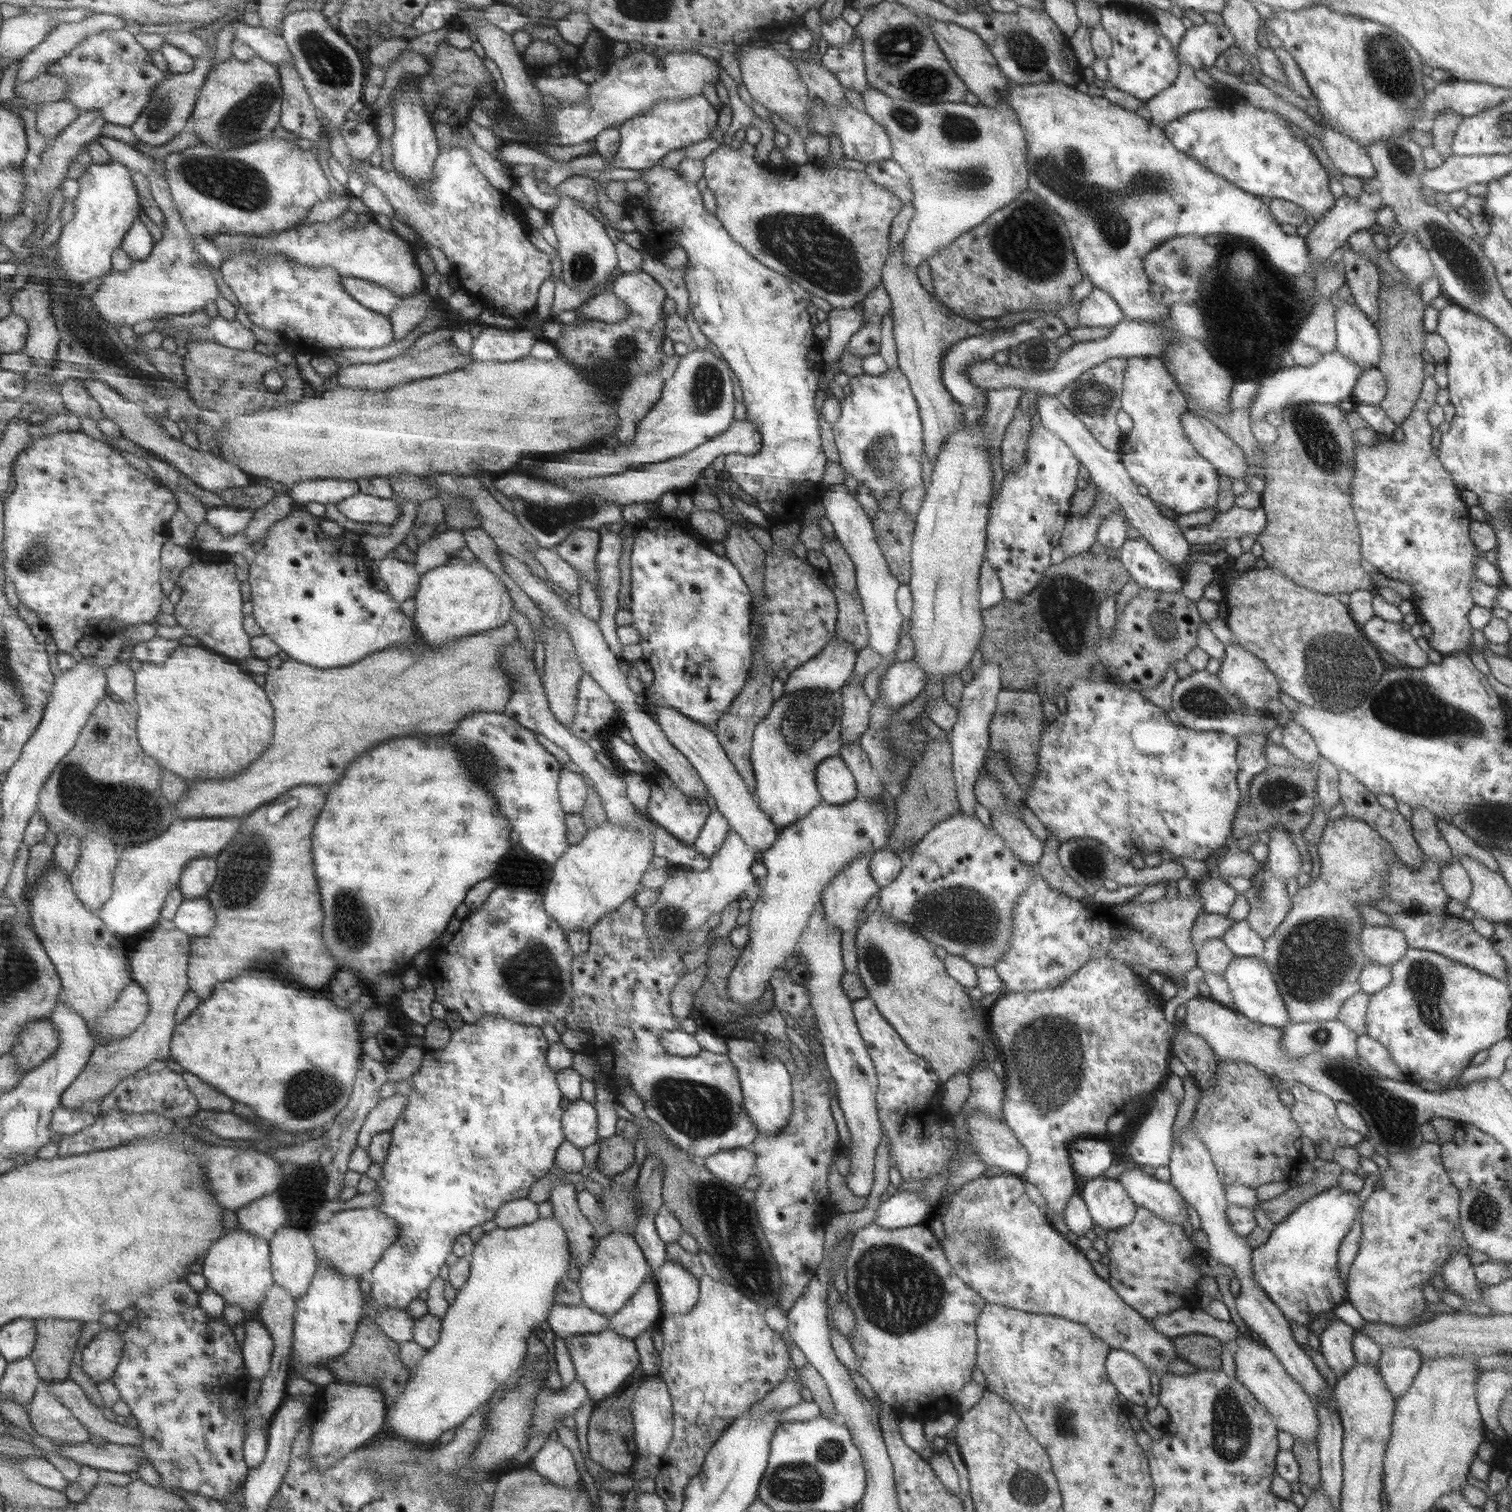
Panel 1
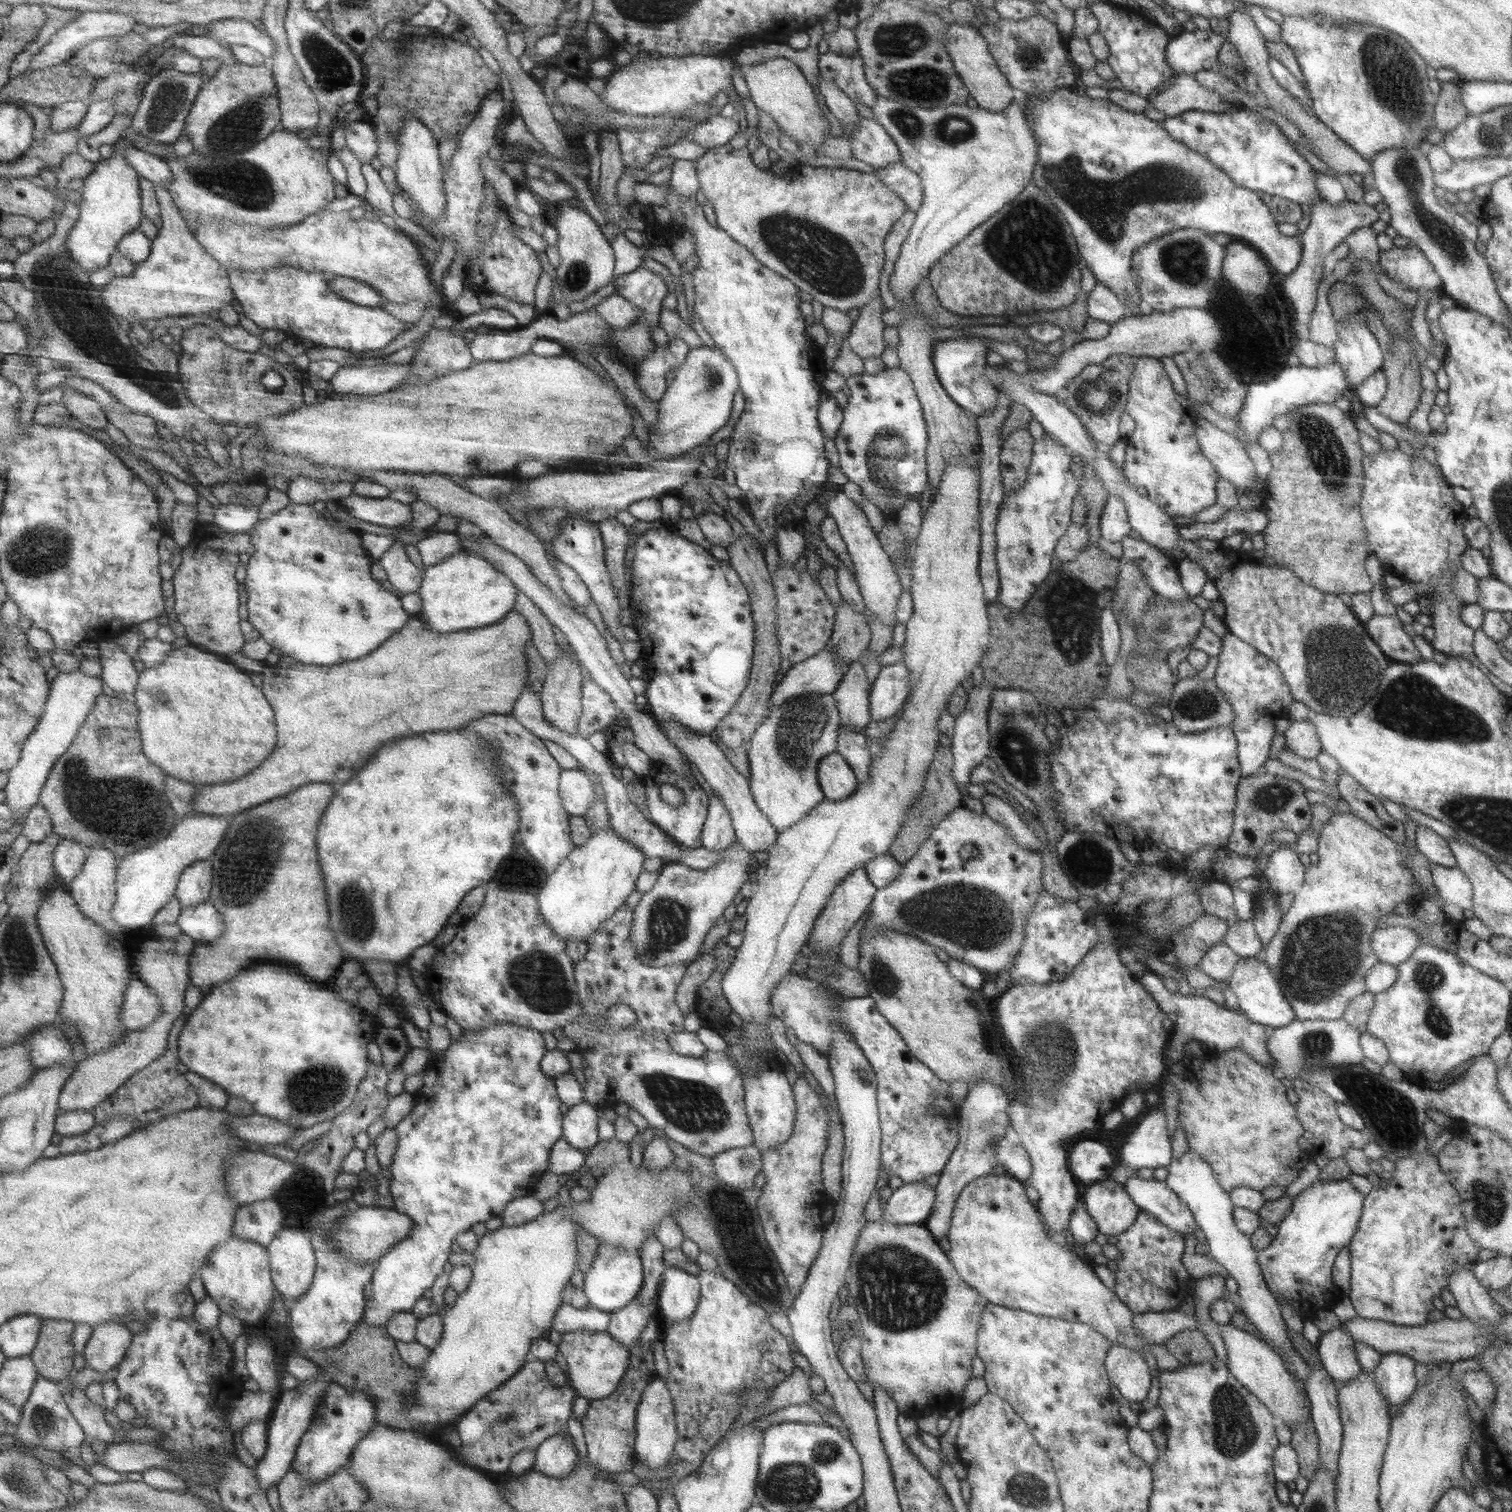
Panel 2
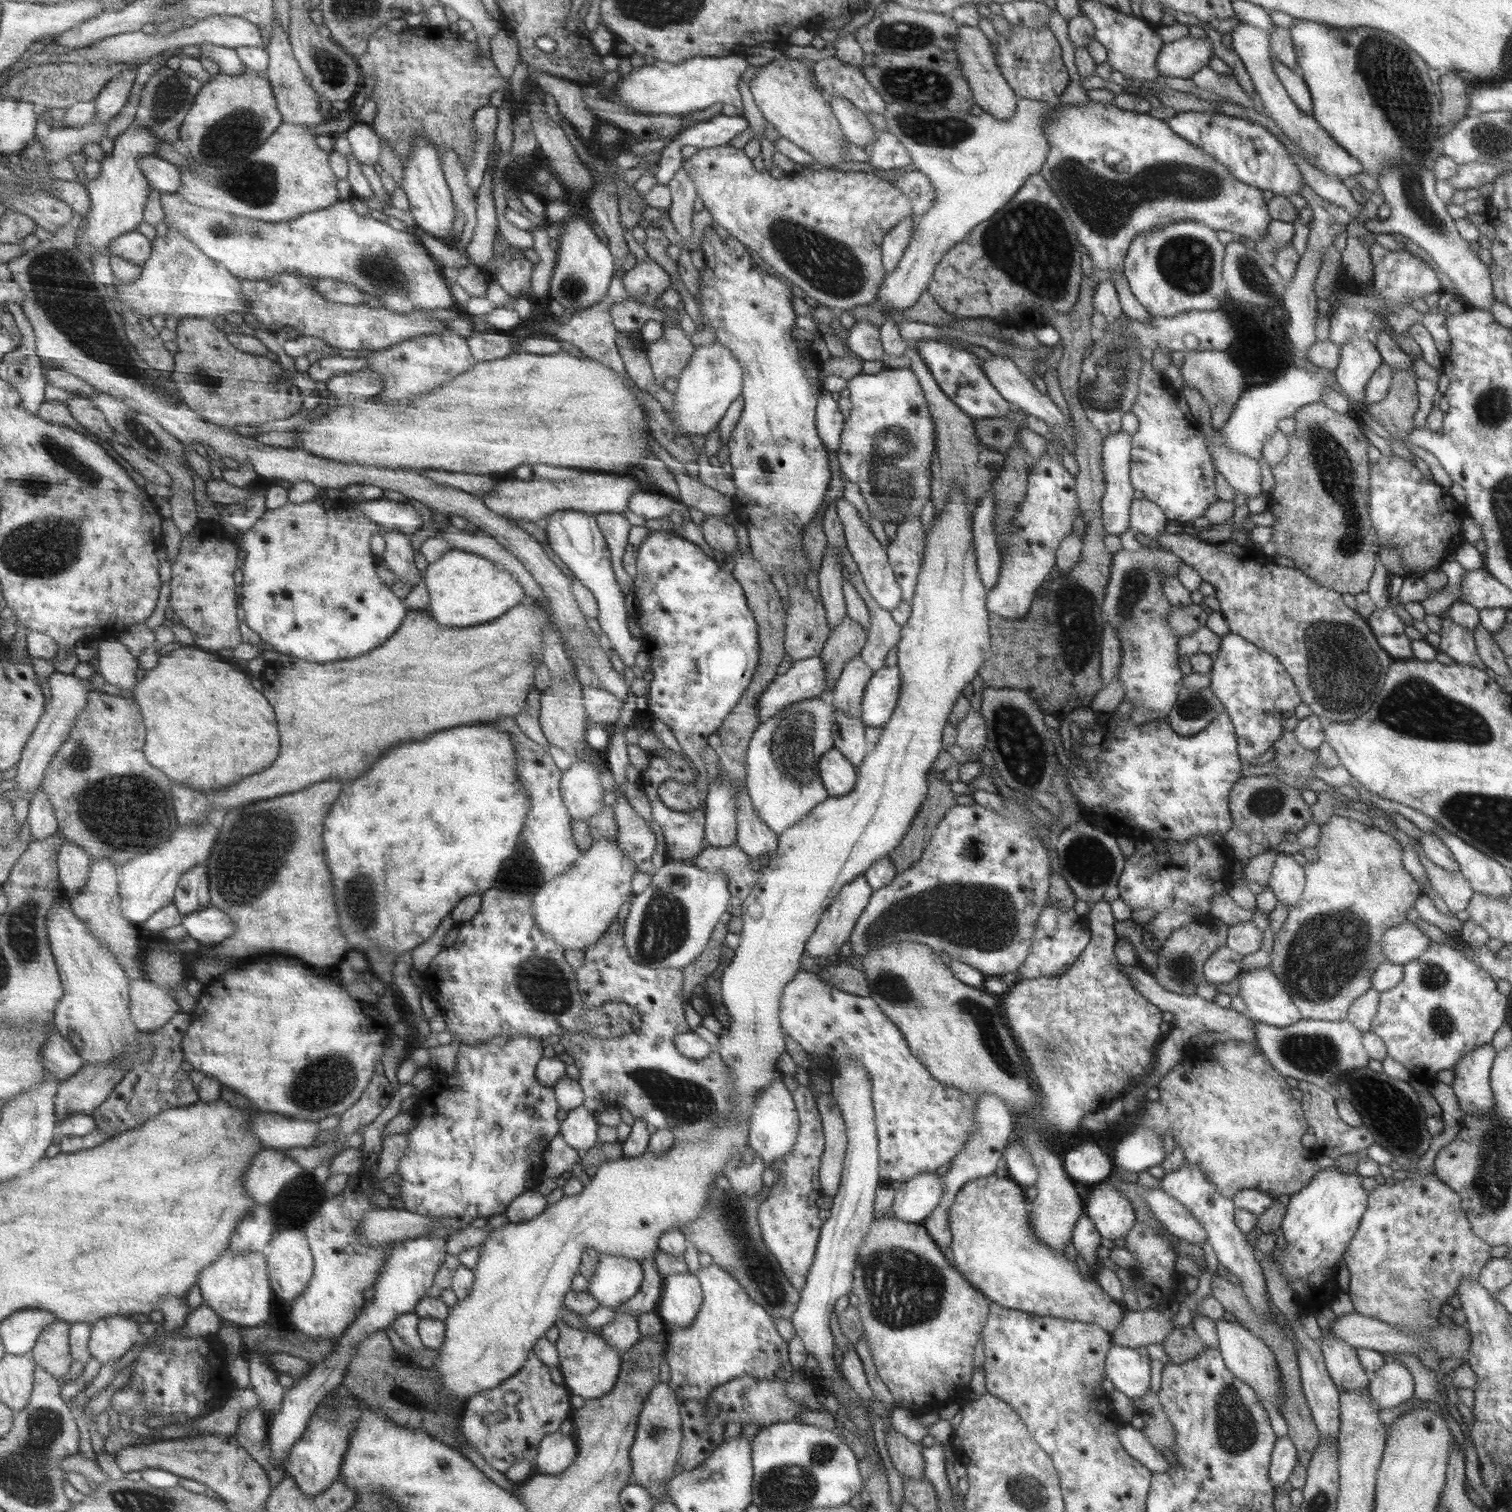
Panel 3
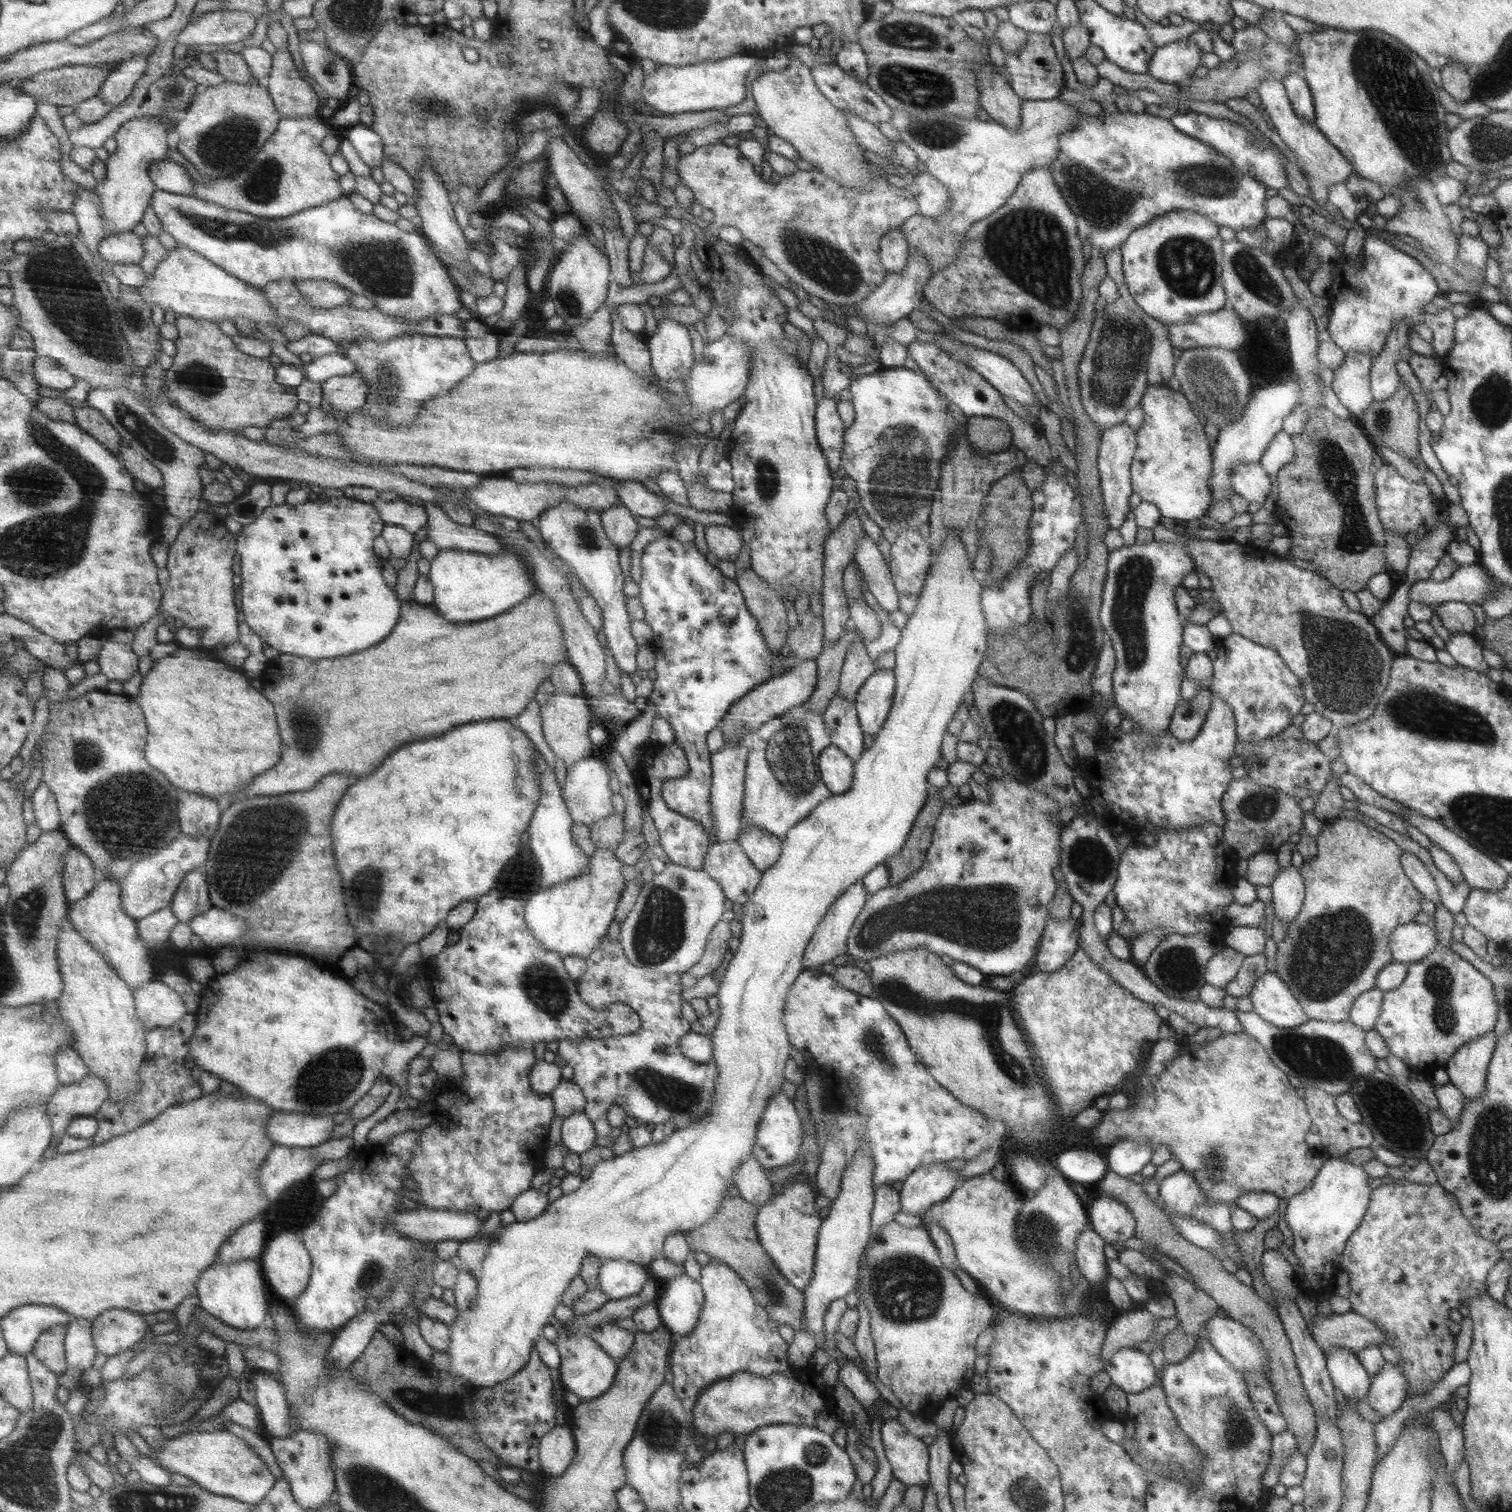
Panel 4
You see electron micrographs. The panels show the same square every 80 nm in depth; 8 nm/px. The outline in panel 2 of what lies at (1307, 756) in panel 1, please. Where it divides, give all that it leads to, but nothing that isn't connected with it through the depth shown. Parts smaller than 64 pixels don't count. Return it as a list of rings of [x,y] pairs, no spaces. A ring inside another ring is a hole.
[[[1291,721],[1289,729],[1284,732],[1288,750],[1305,759],[1315,759],[1321,753],[1322,745],[1314,723]]]

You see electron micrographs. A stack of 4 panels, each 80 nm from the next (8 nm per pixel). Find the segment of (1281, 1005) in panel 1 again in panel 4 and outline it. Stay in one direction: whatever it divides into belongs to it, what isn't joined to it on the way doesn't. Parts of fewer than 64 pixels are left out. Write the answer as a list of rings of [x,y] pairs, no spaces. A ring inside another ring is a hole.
[[[1266,971],[1258,978],[1248,997],[1250,997],[1253,1002],[1255,1013],[1266,1020],[1266,1022],[1274,1024],[1274,1026],[1280,1028],[1294,1028],[1304,1024],[1304,1022],[1309,1019],[1308,1015],[1303,1011],[1302,1005],[1294,996],[1292,990],[1290,990],[1290,987],[1276,972],[1272,973]]]

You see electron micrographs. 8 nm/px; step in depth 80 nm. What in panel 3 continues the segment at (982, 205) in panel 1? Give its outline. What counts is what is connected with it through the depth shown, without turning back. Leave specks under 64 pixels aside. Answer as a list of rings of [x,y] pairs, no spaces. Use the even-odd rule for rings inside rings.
[[[1019,97],[1016,114],[1010,120],[998,120],[988,112],[975,116],[959,110],[910,111],[904,104],[887,103],[886,112],[882,116],[885,118],[889,132],[895,134],[906,150],[910,151],[912,156],[910,167],[926,174],[936,192],[936,201],[926,214],[920,216],[920,222],[915,224],[915,230],[902,260],[894,272],[886,273],[880,285],[876,301],[881,312],[885,313],[888,310],[886,315],[890,316],[892,312],[910,309],[916,305],[922,293],[928,289],[935,266],[945,256],[947,250],[964,238],[968,238],[980,222],[992,219],[998,210],[1016,196],[1016,192],[1022,188],[1028,177],[1040,173],[1050,153],[1050,141],[1043,128],[1055,107],[1056,105],[1046,101]]]

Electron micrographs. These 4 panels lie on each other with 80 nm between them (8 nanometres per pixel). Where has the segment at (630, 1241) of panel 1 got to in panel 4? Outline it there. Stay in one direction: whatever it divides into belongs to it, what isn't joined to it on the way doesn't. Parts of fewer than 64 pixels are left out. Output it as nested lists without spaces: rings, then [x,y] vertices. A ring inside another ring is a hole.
[[[604,1259],[600,1266],[599,1287],[608,1298],[618,1300],[640,1294],[649,1279],[646,1266],[626,1260]]]

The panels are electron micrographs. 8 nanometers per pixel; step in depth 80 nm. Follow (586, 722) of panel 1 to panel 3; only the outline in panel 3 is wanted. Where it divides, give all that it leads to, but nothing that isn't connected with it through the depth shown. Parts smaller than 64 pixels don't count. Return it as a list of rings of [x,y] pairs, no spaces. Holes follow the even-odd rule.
[[[584,686],[583,698],[587,730],[594,725],[613,724],[620,717],[624,703],[606,689]]]

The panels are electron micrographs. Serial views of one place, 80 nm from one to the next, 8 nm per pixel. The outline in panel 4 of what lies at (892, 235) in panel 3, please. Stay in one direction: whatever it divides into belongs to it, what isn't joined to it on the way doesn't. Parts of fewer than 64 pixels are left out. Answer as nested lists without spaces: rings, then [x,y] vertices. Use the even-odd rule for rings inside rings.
[[[900,228],[890,230],[882,237],[879,244],[879,255],[888,273],[902,272],[909,259],[906,237]]]

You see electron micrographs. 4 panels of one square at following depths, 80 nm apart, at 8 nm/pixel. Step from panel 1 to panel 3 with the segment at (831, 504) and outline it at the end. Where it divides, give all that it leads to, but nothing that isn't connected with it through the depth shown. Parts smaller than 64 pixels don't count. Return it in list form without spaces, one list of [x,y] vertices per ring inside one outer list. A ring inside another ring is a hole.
[[[842,497],[836,499],[836,502],[836,510],[842,519],[847,548],[858,564],[867,589],[874,600],[876,600],[884,610],[892,612],[901,603],[903,598],[900,585],[897,581],[898,578],[889,563],[887,550],[885,550],[885,547],[874,537],[871,529],[865,525],[856,507],[849,500]]]

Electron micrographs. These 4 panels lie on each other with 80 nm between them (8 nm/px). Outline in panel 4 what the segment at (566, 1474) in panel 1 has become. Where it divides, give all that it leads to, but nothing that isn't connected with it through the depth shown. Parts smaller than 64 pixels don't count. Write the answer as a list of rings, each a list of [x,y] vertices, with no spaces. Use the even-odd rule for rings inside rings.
[[[556,1425],[547,1432],[539,1444],[542,1475],[559,1477],[574,1462],[577,1446],[571,1427]]]

